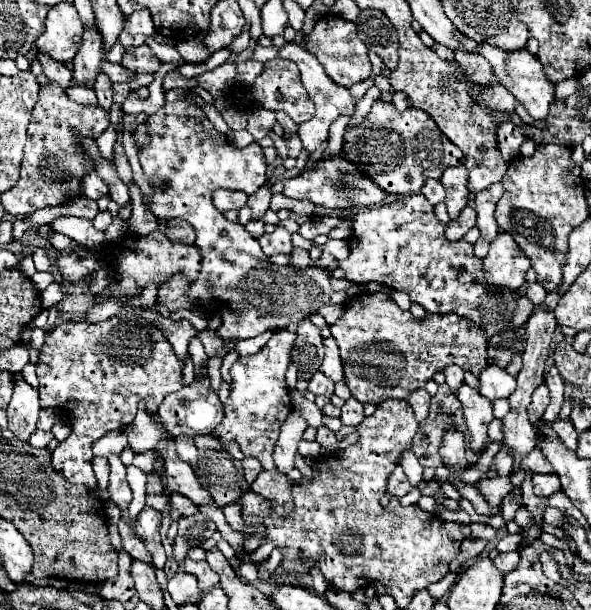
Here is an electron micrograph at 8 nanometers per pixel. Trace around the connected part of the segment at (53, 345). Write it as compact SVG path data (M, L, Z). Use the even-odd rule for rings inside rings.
M126 315L126 317L110 317L102 323L86 323L86 321L68 321L54 327L46 345L40 349L40 361L36 363L36 375L40 381L40 401L42 407L52 409L68 409L68 421L72 425L72 437L78 437L80 443L92 445L100 437L104 437L112 429L126 429L138 407L144 407L150 415L158 411L158 405L168 393L182 389L182 361L170 349L164 333L154 327L150 321Z

